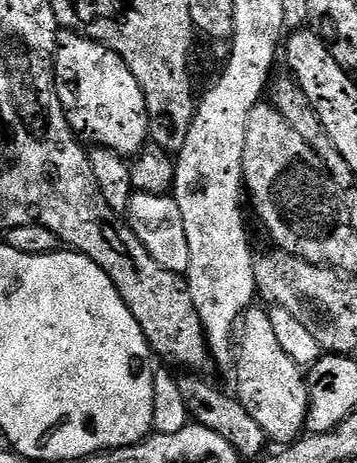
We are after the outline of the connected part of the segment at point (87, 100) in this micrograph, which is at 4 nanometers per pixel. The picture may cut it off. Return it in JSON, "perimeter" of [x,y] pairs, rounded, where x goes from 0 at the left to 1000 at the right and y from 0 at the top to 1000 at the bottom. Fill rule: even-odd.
{"perimeter":[[[165,67],[157,80],[151,127],[151,194],[174,222],[185,261],[232,305],[255,302],[255,313],[300,320],[345,341],[373,339],[412,317],[420,292],[420,266],[409,253],[409,214],[392,194],[392,181],[345,130],[289,95],[221,78],[216,69]]]}

